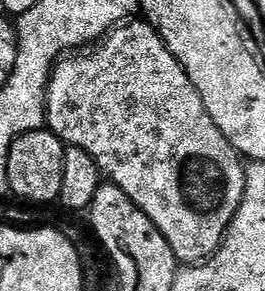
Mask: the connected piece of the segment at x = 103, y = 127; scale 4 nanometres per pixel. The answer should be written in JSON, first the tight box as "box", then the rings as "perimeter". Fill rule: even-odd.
{"box":[45,20,246,264],"perimeter":[[[130,20],[110,30],[104,41],[94,45],[92,49],[85,53],[82,53],[80,56],[62,57],[57,65],[54,66],[53,73],[49,75],[49,90],[45,93],[45,121],[47,129],[55,136],[59,136],[59,140],[65,143],[66,146],[83,148],[83,152],[87,152],[87,156],[91,156],[95,160],[95,164],[101,169],[102,175],[107,176],[108,181],[120,188],[135,205],[141,202],[141,198],[205,198],[205,194],[217,194],[217,190],[221,190],[221,186],[229,186],[229,182],[237,182],[237,186],[233,186],[233,202],[229,202],[229,206],[145,206],[145,209],[142,210],[155,224],[155,228],[159,228],[159,232],[163,232],[165,238],[177,240],[173,242],[173,254],[176,256],[178,263],[200,264],[205,259],[212,258],[213,253],[219,248],[216,241],[179,242],[177,238],[187,237],[189,230],[197,238],[209,237],[214,238],[214,240],[224,238],[225,229],[231,224],[231,220],[243,200],[246,163],[239,157],[229,140],[223,136],[223,132],[219,132],[215,120],[211,120],[211,116],[199,96],[195,84],[191,84],[187,72],[181,67],[179,60],[175,60],[175,56],[167,48],[164,40],[157,35],[156,28],[150,22]],[[217,214],[221,214],[221,222],[213,222],[213,226],[209,226],[209,218],[217,218]]]}

